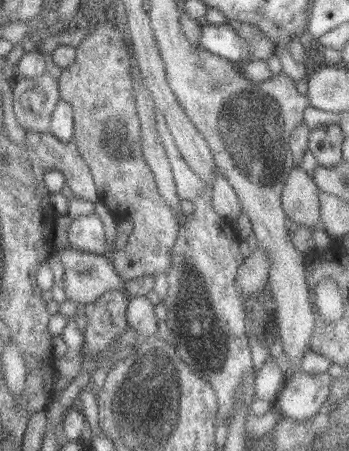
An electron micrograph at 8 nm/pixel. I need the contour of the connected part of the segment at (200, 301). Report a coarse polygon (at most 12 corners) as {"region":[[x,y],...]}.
{"region":[[155,110],[175,194],[168,343],[225,421],[252,394],[244,259]]}

